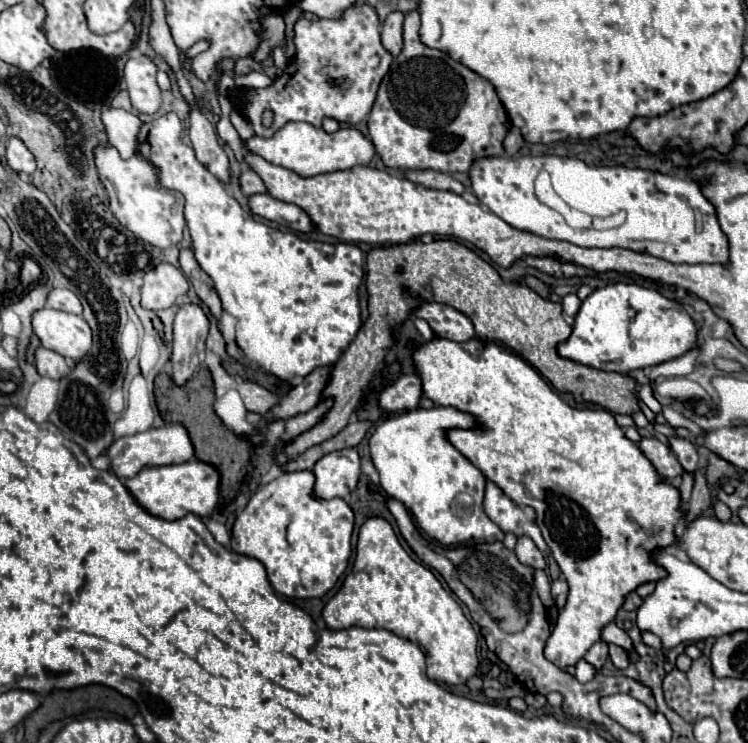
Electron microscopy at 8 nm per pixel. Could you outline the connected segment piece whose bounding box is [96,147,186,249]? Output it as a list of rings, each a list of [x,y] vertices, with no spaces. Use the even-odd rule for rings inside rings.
[[[112,147],[96,149],[96,167],[100,173],[100,181],[104,183],[110,195],[110,207],[122,227],[130,229],[138,239],[152,243],[154,247],[172,247],[182,241],[182,231],[186,227],[182,207],[172,207],[176,197],[172,191],[160,187],[156,183],[156,171],[146,159],[134,155],[132,159],[120,159]]]

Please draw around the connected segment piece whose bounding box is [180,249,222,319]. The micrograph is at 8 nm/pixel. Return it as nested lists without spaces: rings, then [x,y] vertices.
[[[182,249],[180,251],[180,269],[184,271],[184,275],[188,277],[188,281],[192,283],[196,295],[200,297],[200,301],[210,309],[210,313],[220,319],[220,313],[222,313],[222,305],[220,305],[220,299],[214,291],[214,283],[212,279],[200,269],[200,265],[196,263],[194,255],[192,255],[192,249]]]

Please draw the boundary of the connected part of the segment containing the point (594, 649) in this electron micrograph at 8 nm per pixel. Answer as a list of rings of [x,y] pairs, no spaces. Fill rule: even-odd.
[[[604,641],[594,643],[594,645],[588,649],[588,653],[586,653],[584,659],[586,659],[596,671],[600,671],[602,665],[604,665],[604,661],[608,659],[608,645],[606,645]]]

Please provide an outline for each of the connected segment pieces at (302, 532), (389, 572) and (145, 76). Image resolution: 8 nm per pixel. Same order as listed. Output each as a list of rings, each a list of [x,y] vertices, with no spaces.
[[[294,471],[284,473],[268,485],[260,487],[244,507],[244,511],[236,517],[232,529],[232,551],[258,559],[266,571],[272,588],[276,593],[291,599],[310,599],[326,595],[338,577],[346,571],[348,559],[352,553],[352,529],[354,529],[354,513],[344,499],[316,499],[312,495],[314,475],[310,471]]]
[[[382,517],[366,519],[358,533],[356,543],[356,561],[352,565],[352,571],[346,575],[340,591],[326,603],[322,611],[322,619],[326,621],[328,629],[346,629],[346,627],[380,627],[396,633],[402,639],[408,639],[422,647],[426,655],[428,665],[428,677],[432,681],[448,683],[448,685],[462,685],[472,675],[476,675],[478,669],[478,637],[472,627],[472,623],[462,613],[462,607],[448,595],[448,591],[440,585],[440,581],[434,577],[434,573],[424,567],[422,563],[414,561],[398,543],[398,537],[392,529],[392,525]]]
[[[132,55],[124,67],[124,79],[128,85],[132,107],[140,113],[154,115],[162,105],[160,87],[156,83],[158,67],[146,55]]]

